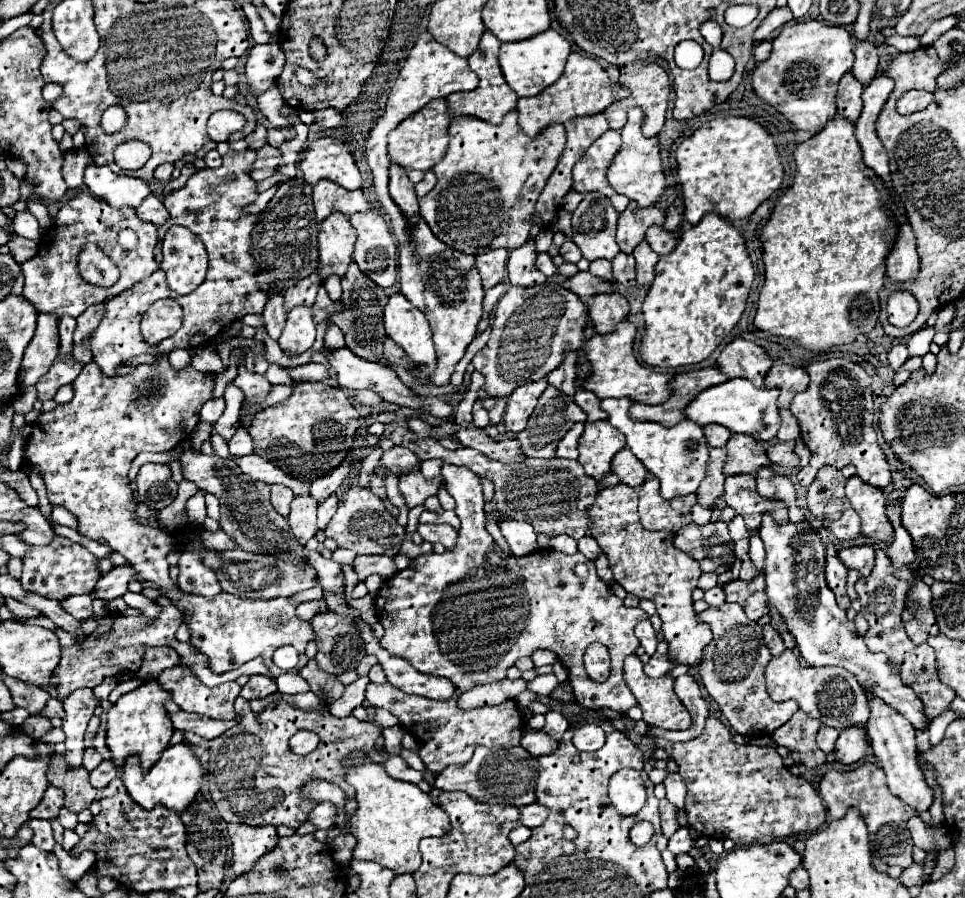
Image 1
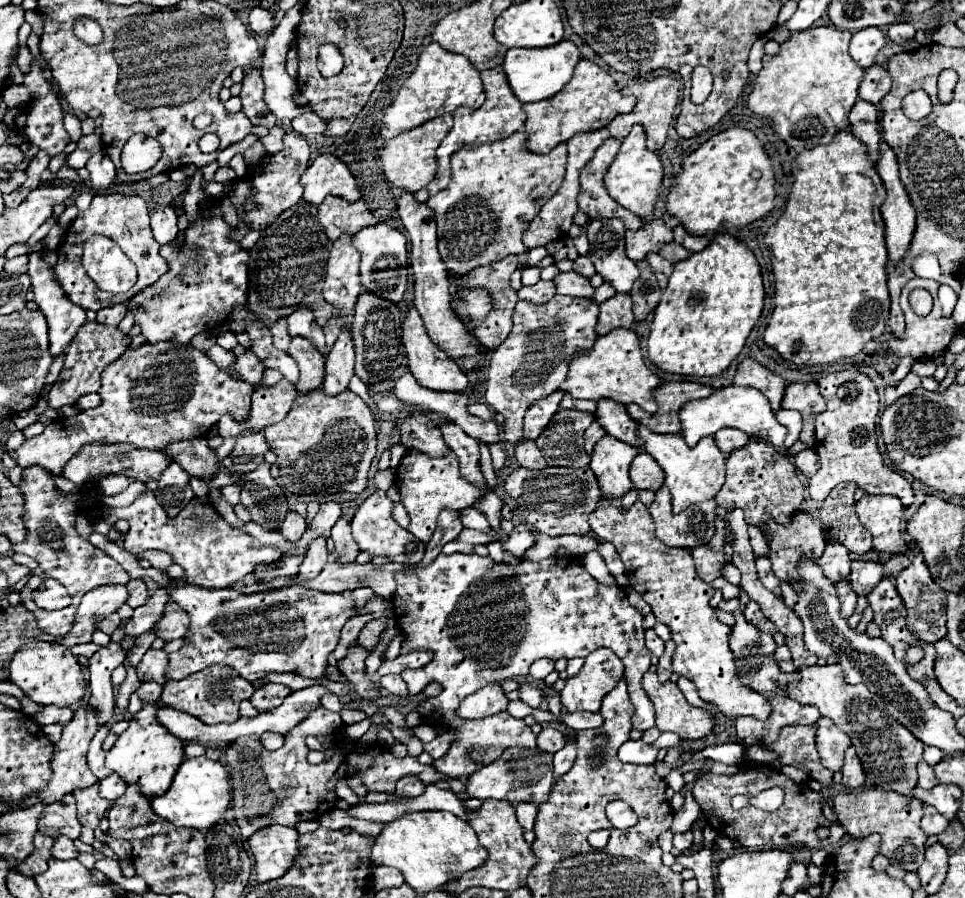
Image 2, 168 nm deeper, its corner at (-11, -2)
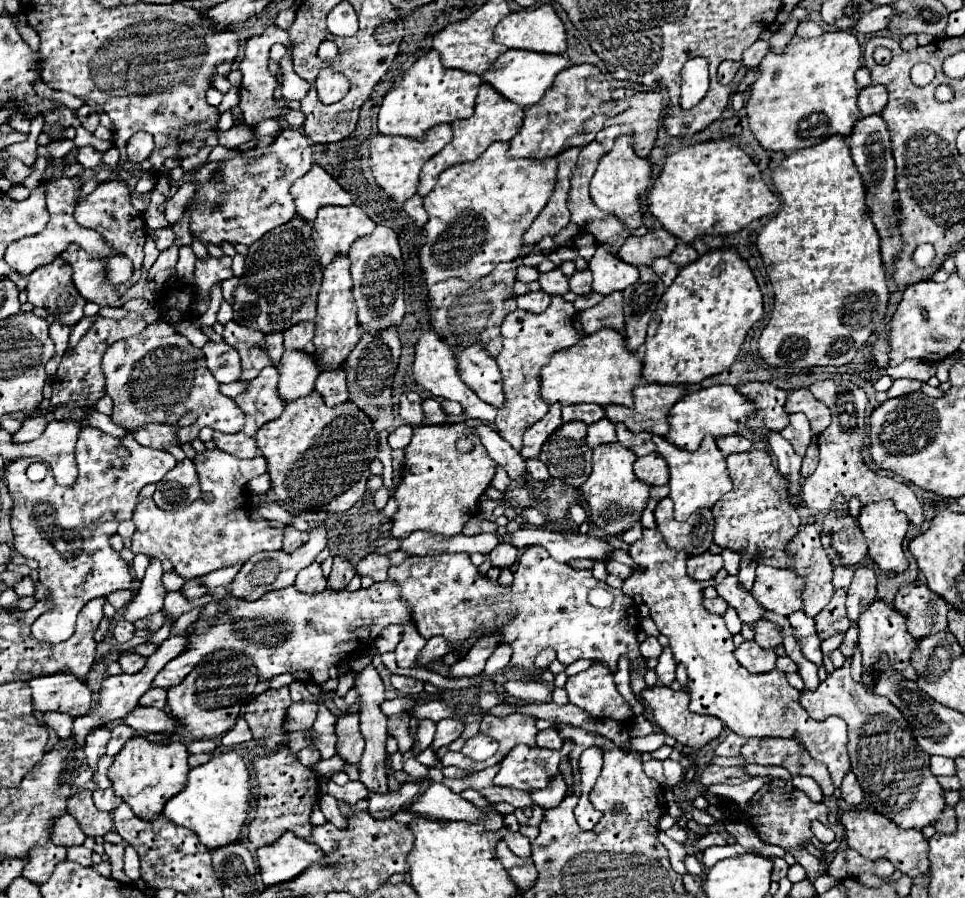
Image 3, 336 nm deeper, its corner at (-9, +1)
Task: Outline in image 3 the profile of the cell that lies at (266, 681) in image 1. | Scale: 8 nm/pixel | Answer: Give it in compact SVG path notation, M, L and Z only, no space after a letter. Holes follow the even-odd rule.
M267 689L265 693L251 699L247 705L245 721L251 727L251 733L255 739L265 739L265 751L277 749L277 745L283 741L283 729L281 721L285 717L285 709L291 705L289 689Z

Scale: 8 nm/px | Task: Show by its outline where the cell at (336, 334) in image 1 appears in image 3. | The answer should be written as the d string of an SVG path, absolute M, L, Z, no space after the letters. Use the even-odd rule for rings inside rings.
M337 367L333 371L323 369L323 373L317 377L315 389L323 395L327 405L339 405L347 399L347 375L343 371L343 367Z

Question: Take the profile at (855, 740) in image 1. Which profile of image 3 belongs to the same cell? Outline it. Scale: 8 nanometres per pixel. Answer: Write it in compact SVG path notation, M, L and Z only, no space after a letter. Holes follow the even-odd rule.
M847 771L841 783L841 797L849 803L849 805L859 805L863 801L863 791L857 783L857 777L853 771Z

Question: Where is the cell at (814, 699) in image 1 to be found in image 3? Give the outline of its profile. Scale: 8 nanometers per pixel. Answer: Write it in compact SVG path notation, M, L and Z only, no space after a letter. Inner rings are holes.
M846 658L843 667L827 673L815 691L801 691L799 703L817 721L829 715L847 721L851 769L865 793L865 807L879 809L879 813L893 819L901 829L935 825L945 809L945 801L941 797L941 785L929 771L929 755L919 749L903 713L889 699L877 697L863 683L853 681L849 669L851 660Z

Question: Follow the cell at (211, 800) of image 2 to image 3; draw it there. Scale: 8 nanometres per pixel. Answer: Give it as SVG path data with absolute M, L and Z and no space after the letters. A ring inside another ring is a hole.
M227 751L215 755L209 763L193 767L189 771L187 787L173 795L163 809L163 815L175 825L187 827L199 835L205 847L217 849L241 837L241 825L247 823L247 811L251 809L251 799L255 799L249 771L239 753Z

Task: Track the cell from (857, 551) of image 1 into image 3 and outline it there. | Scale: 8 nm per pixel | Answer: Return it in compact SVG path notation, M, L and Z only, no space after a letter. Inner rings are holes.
M857 567L855 575L853 575L853 583L847 589L847 617L855 623L857 617L861 615L861 609L865 609L865 605L869 605L869 601L873 601L875 597L875 573L871 567Z

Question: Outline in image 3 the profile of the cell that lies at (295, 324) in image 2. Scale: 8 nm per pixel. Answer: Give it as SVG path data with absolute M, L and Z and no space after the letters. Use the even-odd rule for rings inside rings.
M301 321L289 329L285 329L285 349L303 349L313 355L313 337L315 325L311 321Z

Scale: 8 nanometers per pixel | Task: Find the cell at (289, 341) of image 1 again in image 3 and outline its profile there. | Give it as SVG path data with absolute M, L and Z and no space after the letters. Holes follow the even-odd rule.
M287 349L277 365L281 373L279 391L285 401L307 397L315 389L315 379L321 373L315 359L301 349Z

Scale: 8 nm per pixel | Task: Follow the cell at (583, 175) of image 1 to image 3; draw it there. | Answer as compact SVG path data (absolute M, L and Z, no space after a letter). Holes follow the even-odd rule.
M593 141L593 143L585 145L585 149L581 149L581 155L579 155L579 161L577 161L577 169L571 175L571 191L569 191L567 205L569 205L569 211L571 211L571 221L577 223L581 227L581 231L595 235L597 243L609 243L609 245L621 247L629 235L645 235L647 233L647 227L641 225L637 229L629 229L629 227L625 227L623 221L617 221L615 215L611 217L611 213L601 211L593 203L593 199L589 195L589 183L591 183L591 177L593 177L593 173L595 173L595 169L597 169L597 165L599 165L599 161L601 161L603 155L605 155L605 149L597 141Z

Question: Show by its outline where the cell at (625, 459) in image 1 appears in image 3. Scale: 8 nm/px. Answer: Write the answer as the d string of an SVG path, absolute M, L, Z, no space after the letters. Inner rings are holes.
M649 453L645 457L639 457L633 467L637 479L647 485L667 485L669 481L669 469L659 453Z

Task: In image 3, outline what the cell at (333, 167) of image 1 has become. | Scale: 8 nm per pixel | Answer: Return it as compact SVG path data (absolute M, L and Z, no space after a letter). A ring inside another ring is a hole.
M317 163L293 183L291 195L295 199L297 215L305 221L313 221L317 217L317 209L323 205L353 203L351 195Z

